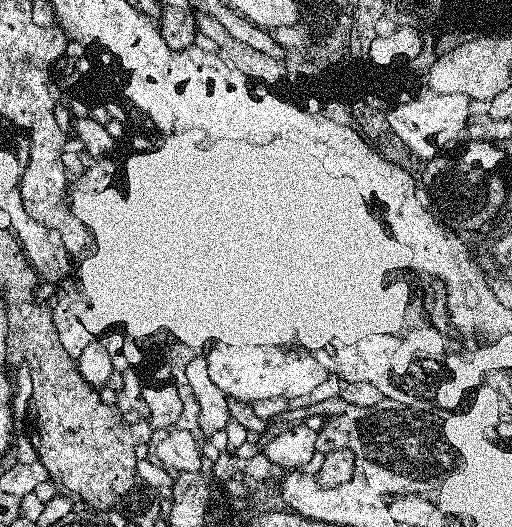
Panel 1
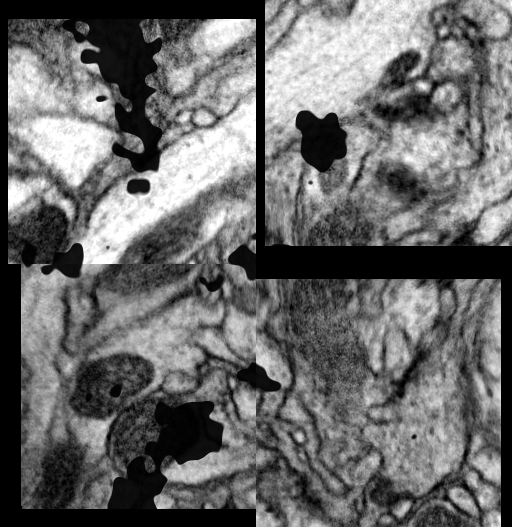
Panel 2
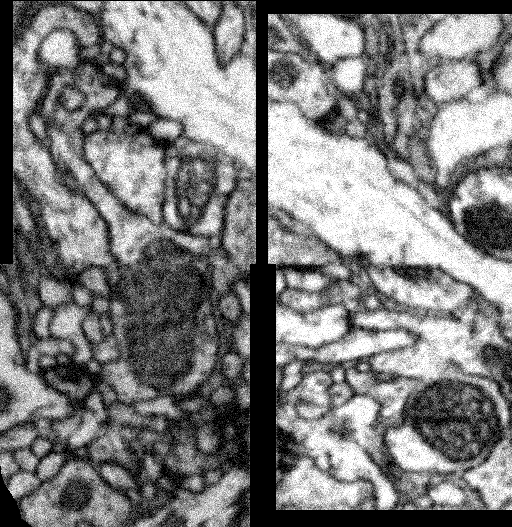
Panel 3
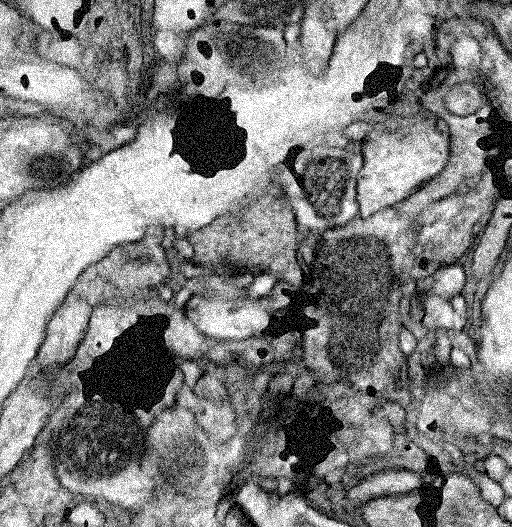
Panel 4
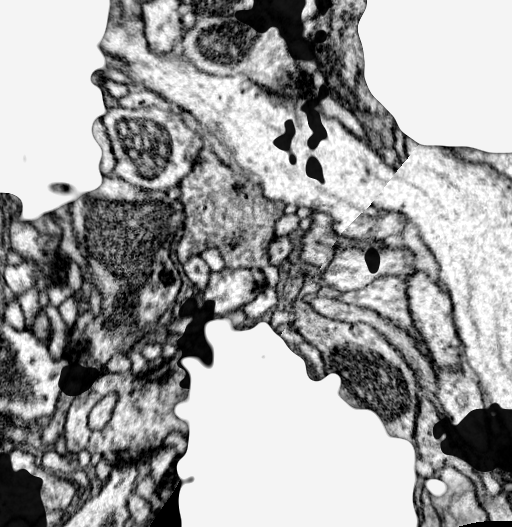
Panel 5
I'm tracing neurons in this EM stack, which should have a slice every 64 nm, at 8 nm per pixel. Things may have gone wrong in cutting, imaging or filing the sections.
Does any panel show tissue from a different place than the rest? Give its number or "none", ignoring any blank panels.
none

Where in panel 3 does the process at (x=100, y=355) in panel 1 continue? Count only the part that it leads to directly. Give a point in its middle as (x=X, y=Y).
(x=93, y=330)

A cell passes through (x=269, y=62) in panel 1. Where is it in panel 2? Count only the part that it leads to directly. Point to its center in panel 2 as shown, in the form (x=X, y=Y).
(x=234, y=86)

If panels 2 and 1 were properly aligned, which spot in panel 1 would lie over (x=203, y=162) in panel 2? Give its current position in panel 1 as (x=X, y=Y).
(x=320, y=150)

